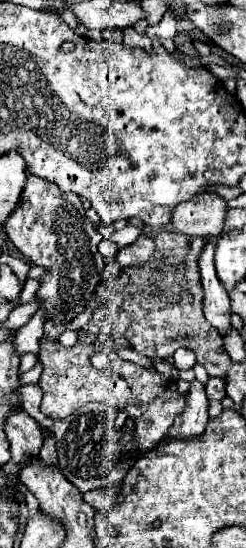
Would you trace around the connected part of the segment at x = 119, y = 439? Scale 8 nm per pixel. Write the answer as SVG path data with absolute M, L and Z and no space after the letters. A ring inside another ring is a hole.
M121 361L113 371L125 373L125 381L133 389L135 403L127 403L125 407L85 403L79 407L79 411L75 411L75 415L69 415L67 419L49 419L37 407L41 401L41 387L23 385L19 389L19 395L23 397L23 411L31 415L43 431L51 431L51 435L55 435L59 455L57 467L81 493L101 487L119 487L139 455L151 451L155 443L163 439L175 415L179 415L179 411L185 407L185 397L177 391L173 381L155 379L149 383L149 369L125 361ZM97 445L103 445L103 449L97 449Z

